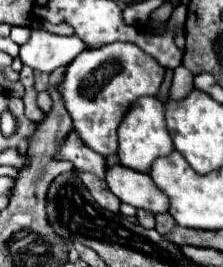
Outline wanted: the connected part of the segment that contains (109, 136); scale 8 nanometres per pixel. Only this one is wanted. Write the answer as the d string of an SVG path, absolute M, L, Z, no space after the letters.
M112 42L100 48L84 50L66 68L60 84L64 104L72 116L74 130L88 136L86 144L104 157L117 154L118 124L126 108L142 96L154 96L164 80L164 68L132 42Z

